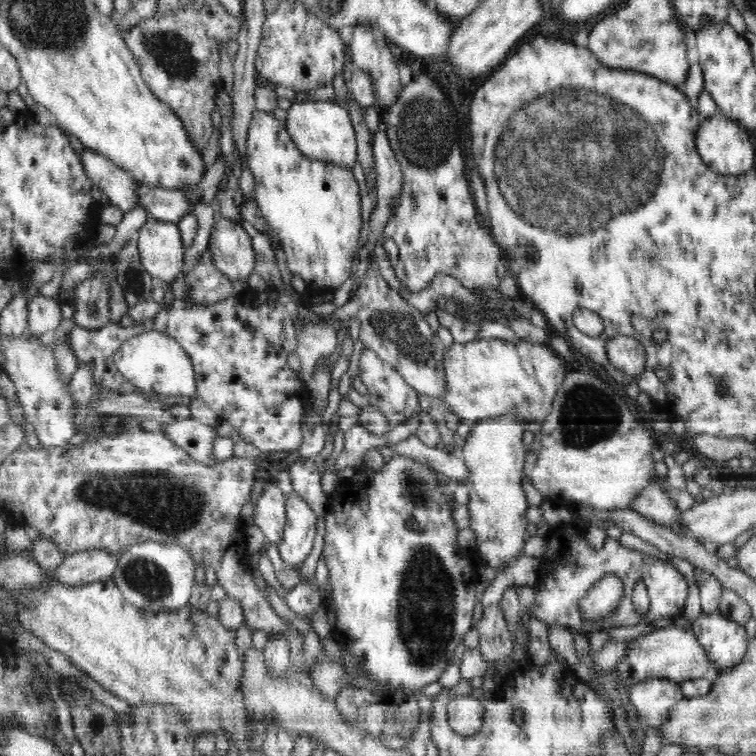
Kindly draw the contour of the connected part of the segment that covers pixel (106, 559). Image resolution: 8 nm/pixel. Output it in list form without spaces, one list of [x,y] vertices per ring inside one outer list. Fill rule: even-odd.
[[[104,550],[66,554],[62,564],[54,570],[50,579],[56,579],[68,586],[107,581],[113,578],[118,561],[118,555],[112,555]]]

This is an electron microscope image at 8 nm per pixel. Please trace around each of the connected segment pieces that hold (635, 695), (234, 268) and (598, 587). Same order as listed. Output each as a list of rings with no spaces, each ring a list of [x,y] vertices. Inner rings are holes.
[[[660,677],[635,682],[629,690],[629,700],[645,727],[663,725],[669,719],[670,710],[684,697],[680,684]]]
[[[226,217],[216,220],[208,247],[216,267],[231,281],[247,282],[256,266],[252,237],[240,225]]]
[[[609,574],[593,584],[579,600],[579,611],[584,620],[608,618],[616,612],[624,594],[624,583],[618,575]]]

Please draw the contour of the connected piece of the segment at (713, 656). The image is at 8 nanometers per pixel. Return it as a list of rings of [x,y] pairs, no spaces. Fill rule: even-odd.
[[[719,610],[710,614],[702,612],[690,628],[719,673],[744,658],[749,642],[746,630]]]

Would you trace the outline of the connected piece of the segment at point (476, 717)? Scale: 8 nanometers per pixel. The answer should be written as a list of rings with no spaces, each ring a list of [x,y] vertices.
[[[458,695],[447,704],[448,723],[458,734],[473,735],[484,726],[484,707],[474,696]]]

